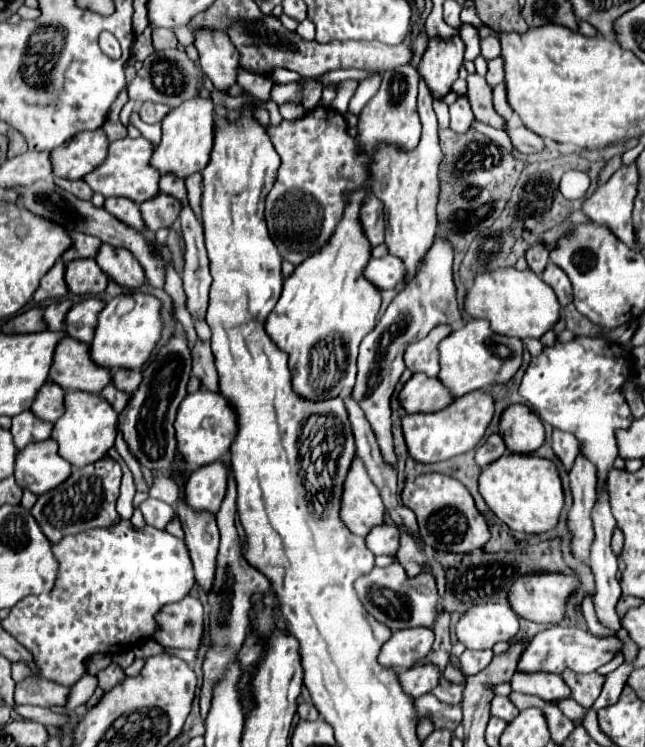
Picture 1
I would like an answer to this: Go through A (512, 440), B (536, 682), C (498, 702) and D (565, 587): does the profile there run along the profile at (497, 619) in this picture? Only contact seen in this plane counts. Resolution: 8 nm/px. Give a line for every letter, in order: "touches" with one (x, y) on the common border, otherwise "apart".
A: apart
B: apart
C: apart
D: touches (513, 609)

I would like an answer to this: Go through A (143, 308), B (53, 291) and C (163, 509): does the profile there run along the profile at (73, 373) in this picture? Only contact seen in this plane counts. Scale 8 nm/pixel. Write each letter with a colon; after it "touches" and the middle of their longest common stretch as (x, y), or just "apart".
A: touches (94, 362)
B: apart
C: apart

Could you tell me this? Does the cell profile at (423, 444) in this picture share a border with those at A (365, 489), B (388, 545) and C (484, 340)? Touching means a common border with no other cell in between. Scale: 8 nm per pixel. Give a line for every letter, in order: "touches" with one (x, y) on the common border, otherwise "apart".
A: apart
B: apart
C: touches (470, 392)

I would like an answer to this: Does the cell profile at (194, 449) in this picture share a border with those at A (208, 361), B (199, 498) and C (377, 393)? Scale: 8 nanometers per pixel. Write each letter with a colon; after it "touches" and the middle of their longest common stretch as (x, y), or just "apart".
A: touches (209, 389)
B: touches (208, 463)
C: apart

